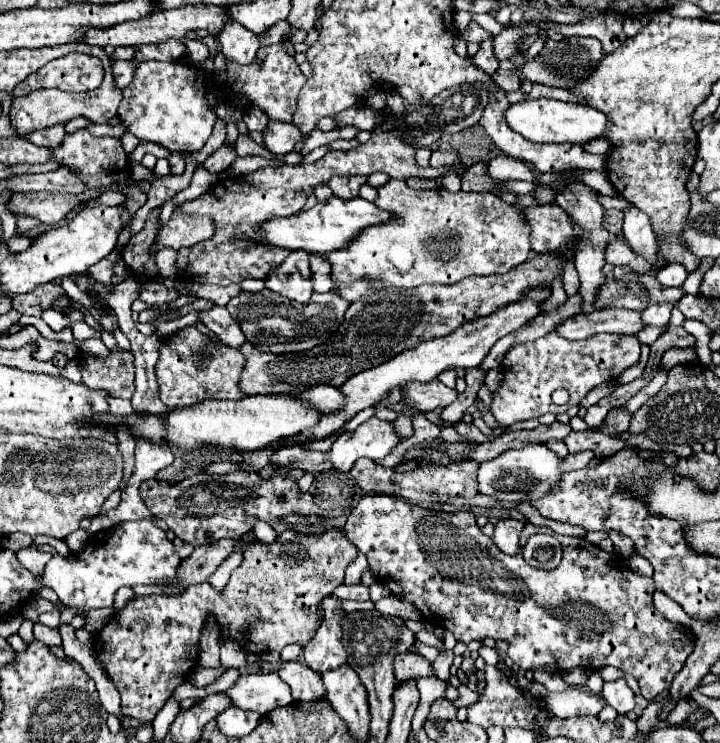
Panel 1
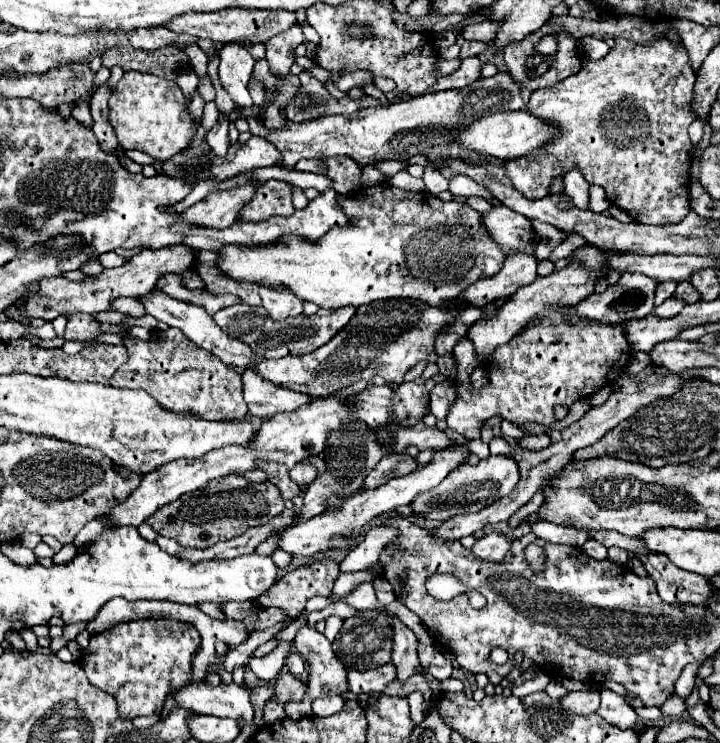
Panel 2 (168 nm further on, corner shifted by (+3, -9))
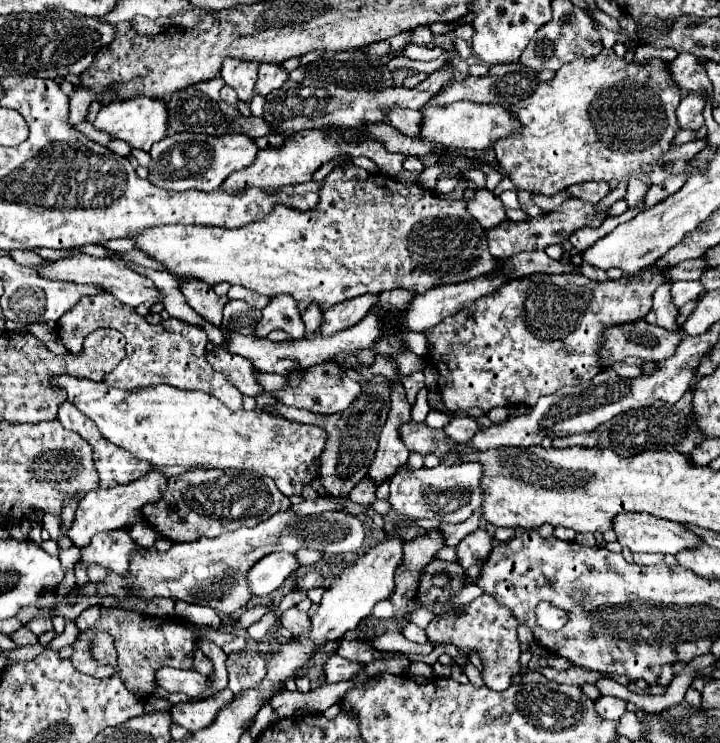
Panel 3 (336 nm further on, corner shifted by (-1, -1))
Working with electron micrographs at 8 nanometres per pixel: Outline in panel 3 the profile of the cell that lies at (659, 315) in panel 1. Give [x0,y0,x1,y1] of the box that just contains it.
[672,282,702,308]

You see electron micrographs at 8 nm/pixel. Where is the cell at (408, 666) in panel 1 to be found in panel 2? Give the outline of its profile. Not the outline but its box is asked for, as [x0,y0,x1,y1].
[348,664,396,694]

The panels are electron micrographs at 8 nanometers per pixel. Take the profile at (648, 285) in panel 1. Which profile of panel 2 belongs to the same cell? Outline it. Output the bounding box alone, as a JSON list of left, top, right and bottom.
[674,282,700,304]

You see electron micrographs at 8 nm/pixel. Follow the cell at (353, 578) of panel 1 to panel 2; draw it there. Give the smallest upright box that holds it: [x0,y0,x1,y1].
[340,526,398,572]

